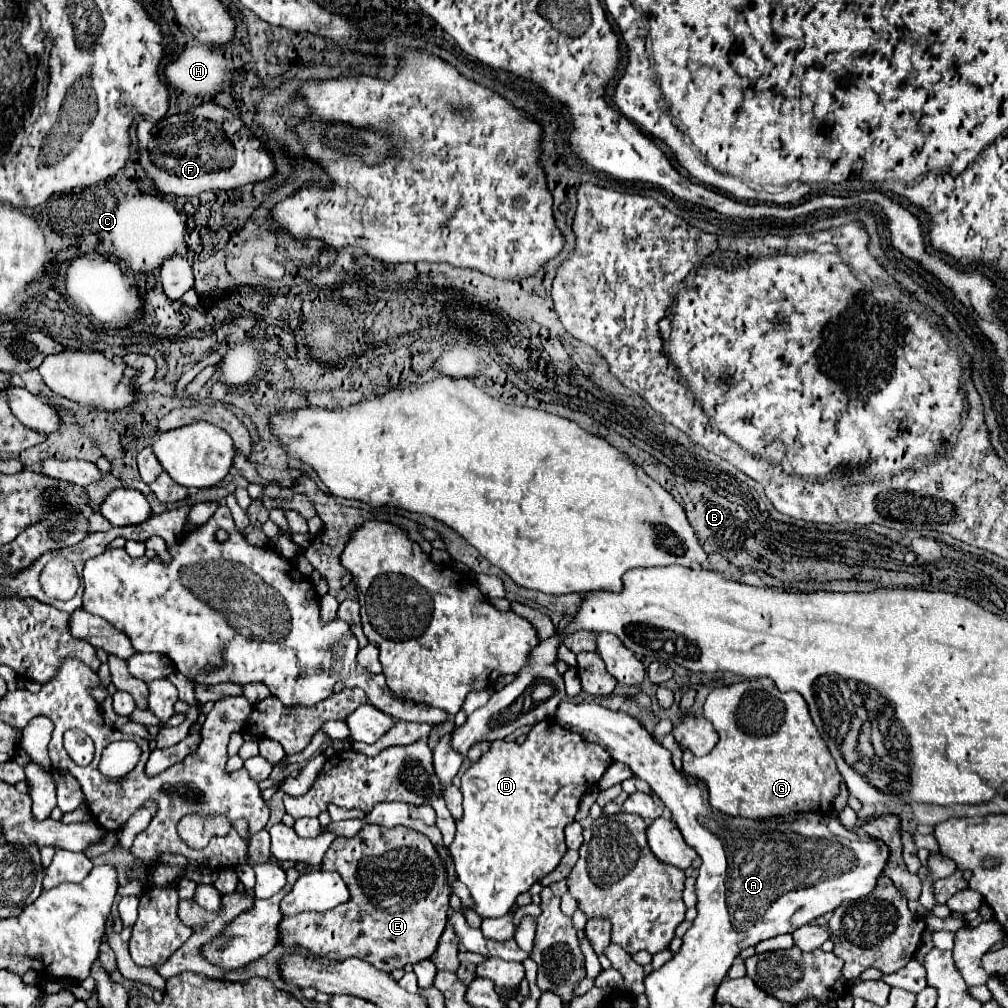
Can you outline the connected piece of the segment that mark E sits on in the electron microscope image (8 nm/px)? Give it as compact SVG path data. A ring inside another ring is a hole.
M374 823L364 825L354 837L336 837L332 841L322 859L322 869L340 873L340 877L350 889L348 903L324 913L298 913L298 917L294 915L282 919L278 927L282 947L302 947L314 957L322 957L328 961L344 961L348 957L358 957L382 971L402 969L408 963L414 965L432 957L440 941L440 933L444 933L446 929L446 917L450 911L450 887L444 863L440 861L438 851L426 835L414 829L406 829L402 825L392 829Z

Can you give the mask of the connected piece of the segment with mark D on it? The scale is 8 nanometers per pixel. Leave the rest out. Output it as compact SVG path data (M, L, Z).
M552 719L536 723L522 745L494 741L490 751L484 753L478 763L472 763L462 775L460 789L464 795L464 815L456 821L456 839L448 849L454 857L458 879L470 889L474 913L482 919L506 915L514 907L518 895L526 893L540 877L558 867L568 849L564 843L564 827L574 821L580 799L590 787L590 781L598 783L610 763L612 757L600 745L562 729Z

